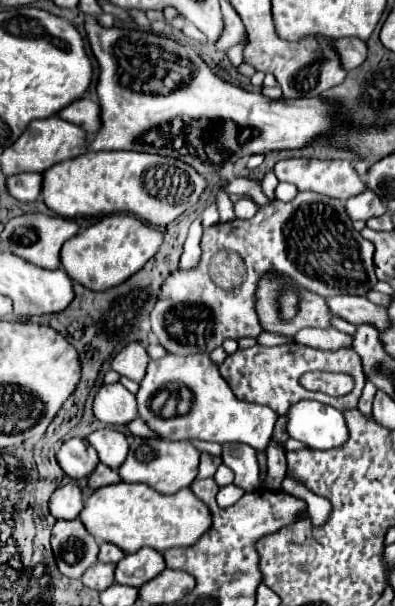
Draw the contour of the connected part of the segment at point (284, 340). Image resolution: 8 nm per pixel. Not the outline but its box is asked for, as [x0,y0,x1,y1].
[257,331,294,346]

